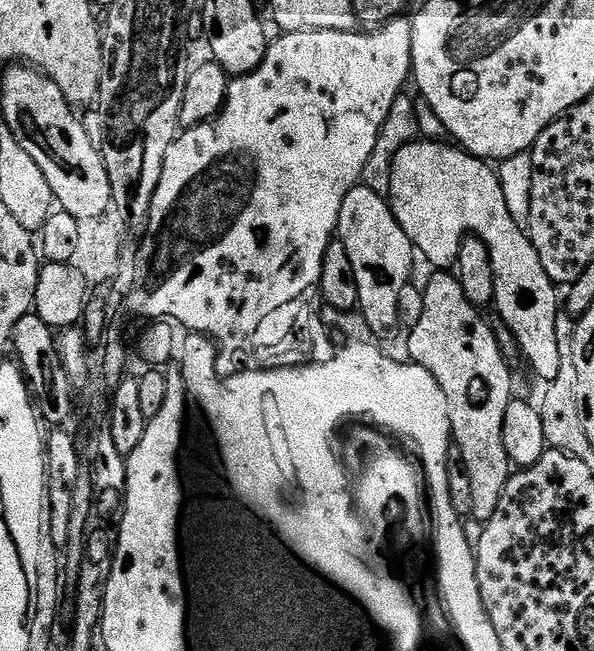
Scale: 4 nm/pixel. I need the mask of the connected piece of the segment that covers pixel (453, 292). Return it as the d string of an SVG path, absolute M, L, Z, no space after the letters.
M436 274L424 288L424 309L408 336L408 352L411 363L420 364L430 372L432 377L442 386L446 394L446 402L452 419L452 438L455 447L460 447L460 456L464 459L464 468L468 471L468 488L472 491L472 512L481 522L492 519L500 508L500 500L504 497L504 487L508 485L508 477L513 475L514 468L506 454L504 445L504 419L506 410L514 399L512 393L512 372L509 361L505 360L499 342L487 319L482 318L481 309L468 301L462 290L459 279L455 275Z

